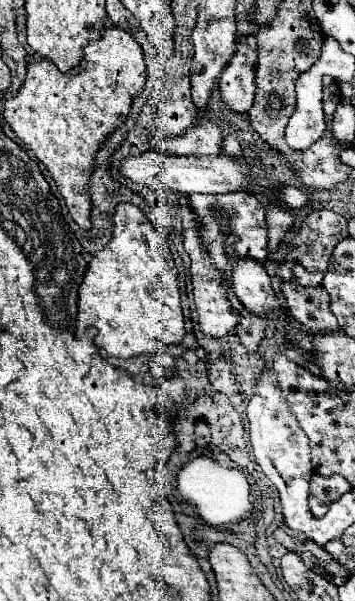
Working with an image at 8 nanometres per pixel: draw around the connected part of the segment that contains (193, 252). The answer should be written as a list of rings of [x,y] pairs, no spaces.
[[[187,196],[181,198],[181,218],[183,218],[183,246],[185,252],[191,258],[191,282],[193,282],[193,294],[195,294],[195,306],[197,306],[197,314],[199,314],[199,326],[201,332],[207,336],[229,336],[235,332],[235,328],[241,322],[243,316],[243,304],[241,300],[237,300],[237,296],[233,292],[225,292],[225,288],[221,288],[221,274],[213,268],[213,262],[209,262],[209,254],[205,252],[205,246],[201,244],[199,232],[197,232],[197,222],[193,212],[189,212],[189,202]]]

